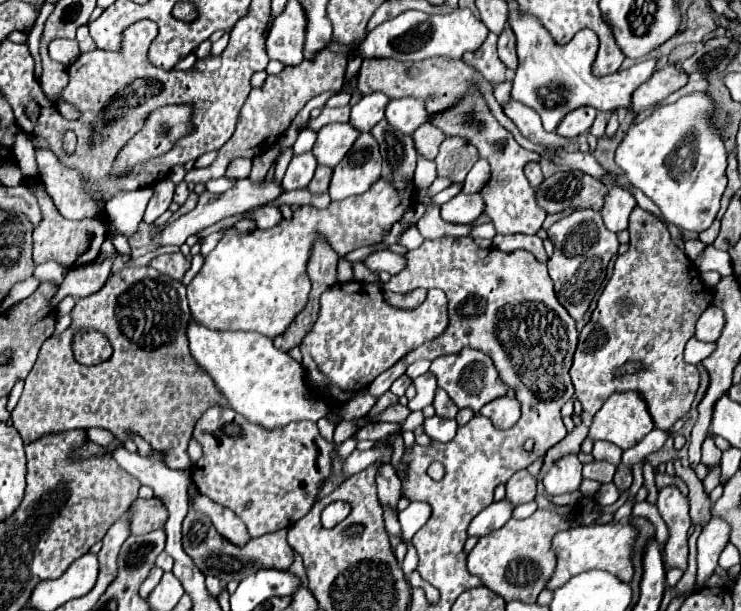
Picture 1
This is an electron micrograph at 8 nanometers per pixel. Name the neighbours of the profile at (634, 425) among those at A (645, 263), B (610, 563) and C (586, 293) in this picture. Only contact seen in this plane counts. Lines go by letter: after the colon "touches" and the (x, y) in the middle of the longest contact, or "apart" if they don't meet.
A: touches (623, 391)
B: apart
C: apart

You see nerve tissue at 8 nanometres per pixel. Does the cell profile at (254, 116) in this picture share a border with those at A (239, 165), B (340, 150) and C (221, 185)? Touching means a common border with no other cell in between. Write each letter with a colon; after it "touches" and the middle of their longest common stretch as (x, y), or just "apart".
A: touches (235, 159)
B: apart
C: touches (215, 179)

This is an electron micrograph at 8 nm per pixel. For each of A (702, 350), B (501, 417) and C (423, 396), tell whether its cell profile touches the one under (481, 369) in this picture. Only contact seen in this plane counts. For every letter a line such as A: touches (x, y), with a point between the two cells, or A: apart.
A: apart
B: touches (490, 401)
C: touches (435, 376)

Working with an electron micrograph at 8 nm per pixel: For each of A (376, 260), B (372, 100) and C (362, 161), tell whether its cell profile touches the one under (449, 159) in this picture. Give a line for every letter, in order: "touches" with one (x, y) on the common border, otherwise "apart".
A: apart
B: apart
C: apart

